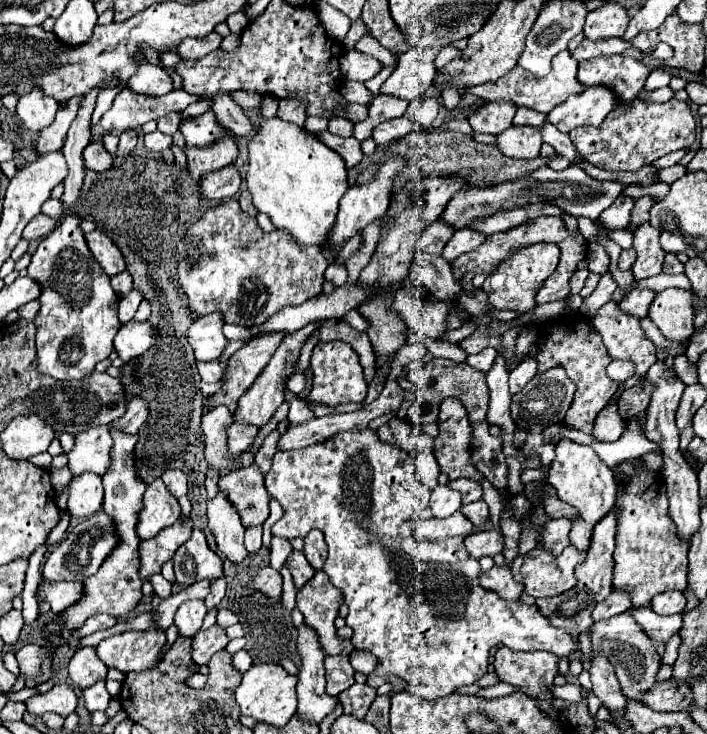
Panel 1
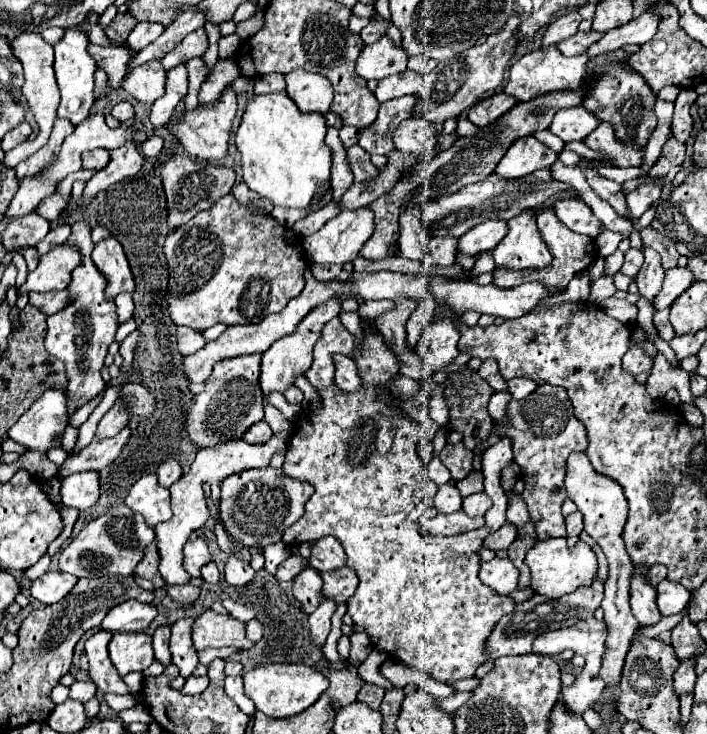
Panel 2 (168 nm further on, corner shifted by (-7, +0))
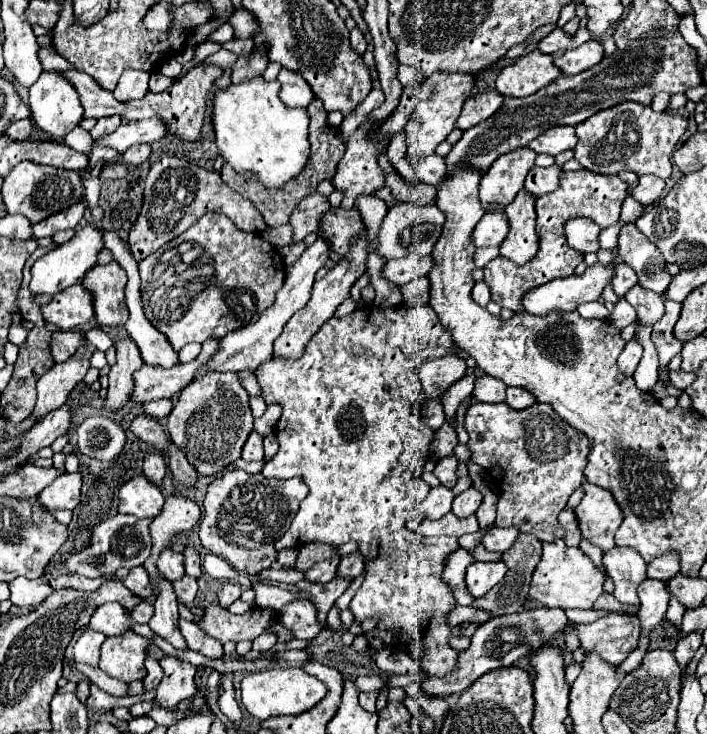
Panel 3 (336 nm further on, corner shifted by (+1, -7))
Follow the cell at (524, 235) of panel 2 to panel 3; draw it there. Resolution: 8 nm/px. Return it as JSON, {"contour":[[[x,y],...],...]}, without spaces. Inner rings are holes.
{"contour":[[[525,189],[517,193],[515,201],[505,207],[509,219],[509,235],[499,247],[499,253],[515,265],[531,261],[539,249],[539,237],[535,233],[535,197]]]}

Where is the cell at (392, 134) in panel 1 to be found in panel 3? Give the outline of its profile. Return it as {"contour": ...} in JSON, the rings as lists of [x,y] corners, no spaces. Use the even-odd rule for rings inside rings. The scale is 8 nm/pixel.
{"contour":[[[405,153],[405,159],[417,169],[419,179],[421,179],[423,183],[437,185],[437,183],[443,179],[445,161],[443,161],[443,157],[439,157],[437,153],[431,153],[431,155],[427,155],[427,157],[407,157],[407,153]]]}

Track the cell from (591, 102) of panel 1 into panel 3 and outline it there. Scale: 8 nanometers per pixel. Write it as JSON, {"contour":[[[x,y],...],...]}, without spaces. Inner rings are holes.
{"contour":[[[561,125],[561,127],[551,127],[543,135],[539,135],[537,139],[533,139],[529,143],[529,149],[533,149],[535,153],[559,155],[561,151],[575,149],[575,145],[577,145],[575,129],[567,127],[567,125]]]}

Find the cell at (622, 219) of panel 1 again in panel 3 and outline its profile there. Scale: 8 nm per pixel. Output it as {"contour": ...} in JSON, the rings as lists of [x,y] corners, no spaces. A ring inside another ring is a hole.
{"contour":[[[645,175],[645,177],[639,177],[639,183],[631,191],[631,195],[637,203],[641,203],[641,207],[647,207],[659,199],[663,187],[665,187],[663,179],[655,177],[655,175]]]}

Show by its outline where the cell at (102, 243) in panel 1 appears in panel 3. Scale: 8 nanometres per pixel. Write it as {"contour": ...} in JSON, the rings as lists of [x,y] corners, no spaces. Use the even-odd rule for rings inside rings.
{"contour":[[[113,259],[107,265],[95,265],[83,279],[85,289],[93,297],[95,321],[99,327],[123,327],[129,319],[125,305],[125,269]]]}

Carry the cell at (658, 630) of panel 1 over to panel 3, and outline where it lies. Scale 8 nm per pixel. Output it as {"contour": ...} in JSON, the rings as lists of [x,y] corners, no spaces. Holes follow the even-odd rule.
{"contour":[[[615,547],[603,555],[603,565],[607,575],[613,579],[615,585],[615,599],[625,605],[639,605],[637,587],[647,579],[647,563],[635,549],[621,549]]]}

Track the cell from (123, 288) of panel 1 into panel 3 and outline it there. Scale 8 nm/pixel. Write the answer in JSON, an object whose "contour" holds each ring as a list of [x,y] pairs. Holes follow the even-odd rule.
{"contour":[[[93,327],[91,331],[87,331],[87,341],[93,343],[99,351],[107,351],[113,345],[111,337],[101,327]]]}

